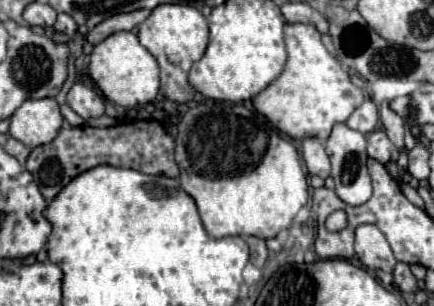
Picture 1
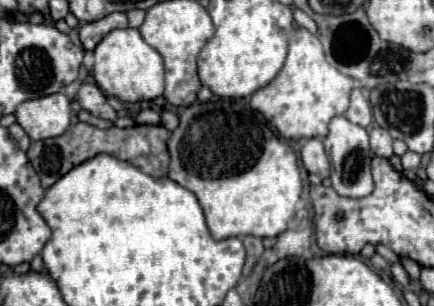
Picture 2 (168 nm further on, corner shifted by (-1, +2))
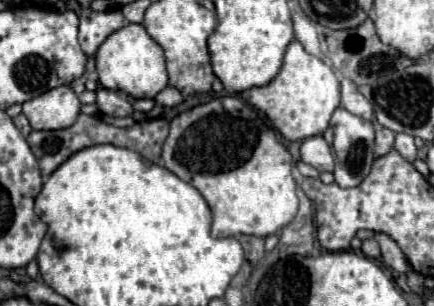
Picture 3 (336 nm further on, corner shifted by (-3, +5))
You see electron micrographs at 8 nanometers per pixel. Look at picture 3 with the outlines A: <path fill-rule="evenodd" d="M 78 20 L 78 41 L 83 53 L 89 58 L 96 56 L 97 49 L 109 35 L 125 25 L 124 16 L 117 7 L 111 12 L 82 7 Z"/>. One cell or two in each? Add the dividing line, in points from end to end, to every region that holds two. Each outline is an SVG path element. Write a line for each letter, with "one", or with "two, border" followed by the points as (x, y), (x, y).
A: one

